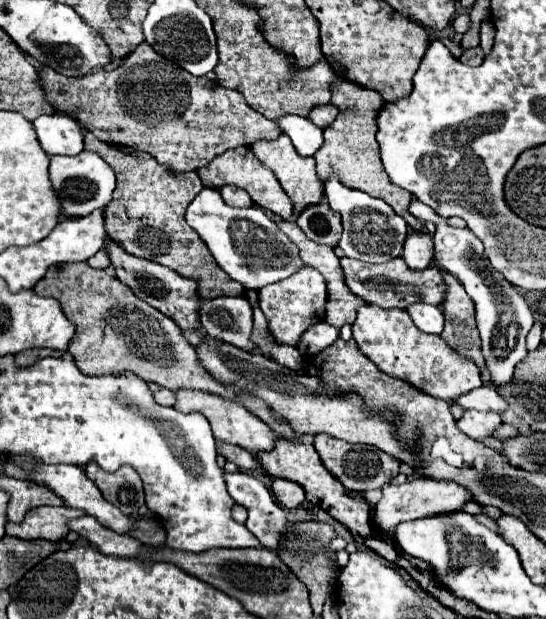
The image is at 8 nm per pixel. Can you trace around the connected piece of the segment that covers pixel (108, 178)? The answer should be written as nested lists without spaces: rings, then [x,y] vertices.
[[[81,151],[79,155],[71,155],[71,157],[53,155],[49,175],[51,175],[51,183],[57,191],[57,197],[61,201],[61,211],[67,217],[73,217],[73,215],[83,217],[95,209],[103,209],[109,205],[109,201],[113,197],[115,173],[97,153]]]

